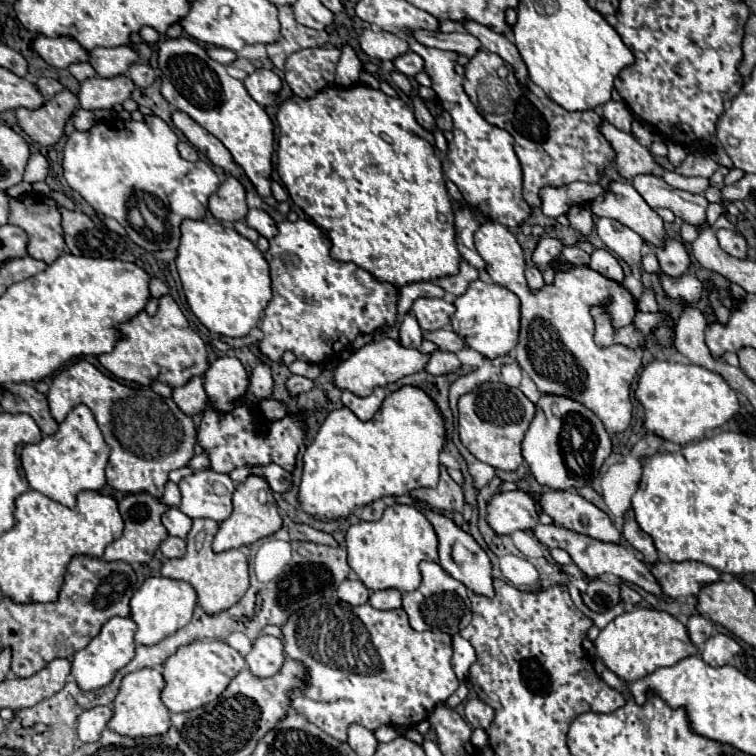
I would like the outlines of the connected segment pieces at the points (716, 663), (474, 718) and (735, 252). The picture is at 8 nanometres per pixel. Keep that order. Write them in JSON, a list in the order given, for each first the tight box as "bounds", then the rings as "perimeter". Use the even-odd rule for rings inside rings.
[{"bounds":[701,633,741,667],"perimeter":[[[717,633],[717,635],[713,635],[713,637],[709,637],[709,639],[705,641],[705,647],[703,647],[701,657],[703,657],[703,661],[709,663],[711,667],[723,667],[723,665],[727,665],[739,651],[741,651],[741,647],[739,647],[739,643],[737,643],[735,639],[727,637],[727,635],[723,635],[723,633]]]},{"bounds":[465,699,495,731],"perimeter":[[[479,699],[467,701],[467,705],[465,705],[465,719],[469,721],[469,725],[473,729],[481,727],[481,729],[487,731],[489,725],[491,725],[491,721],[493,721],[493,717],[495,717],[493,709],[489,705],[485,705],[483,701],[479,701]]]},{"bounds":[717,229,747,259],"perimeter":[[[717,229],[717,239],[719,239],[719,245],[725,253],[729,253],[737,259],[747,257],[747,241],[743,239],[743,235],[737,235],[737,231]]]}]

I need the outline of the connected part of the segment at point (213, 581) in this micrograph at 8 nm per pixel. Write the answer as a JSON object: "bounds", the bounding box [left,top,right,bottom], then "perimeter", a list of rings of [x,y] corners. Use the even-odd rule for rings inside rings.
{"bounds":[161,519,249,615],"perimeter":[[[195,519],[193,527],[187,535],[187,553],[183,559],[169,559],[163,563],[161,567],[161,575],[167,579],[179,579],[179,581],[187,581],[195,593],[197,593],[197,605],[207,613],[207,615],[215,615],[221,611],[227,611],[229,607],[233,607],[247,591],[249,587],[249,565],[247,565],[247,557],[239,551],[239,549],[231,549],[231,551],[223,551],[223,553],[213,553],[211,549],[211,539],[217,533],[217,523],[211,519]],[[199,531],[205,531],[205,543],[201,547],[201,551],[195,549],[195,535]]]}

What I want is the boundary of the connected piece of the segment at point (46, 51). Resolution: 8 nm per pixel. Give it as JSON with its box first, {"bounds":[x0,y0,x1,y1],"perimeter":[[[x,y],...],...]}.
{"bounds":[33,35,87,69],"perimeter":[[[39,35],[33,43],[33,49],[47,65],[57,69],[67,69],[71,63],[87,61],[87,51],[83,51],[83,47],[77,41],[71,41],[67,37]]]}

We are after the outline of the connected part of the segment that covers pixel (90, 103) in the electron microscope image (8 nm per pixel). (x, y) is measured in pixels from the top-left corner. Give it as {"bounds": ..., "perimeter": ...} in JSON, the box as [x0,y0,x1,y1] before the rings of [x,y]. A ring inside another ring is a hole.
{"bounds":[79,75,135,111],"perimeter":[[[119,75],[113,79],[101,79],[101,77],[91,77],[81,83],[79,89],[79,103],[87,111],[95,109],[111,109],[125,99],[131,97],[135,85],[129,77]]]}

